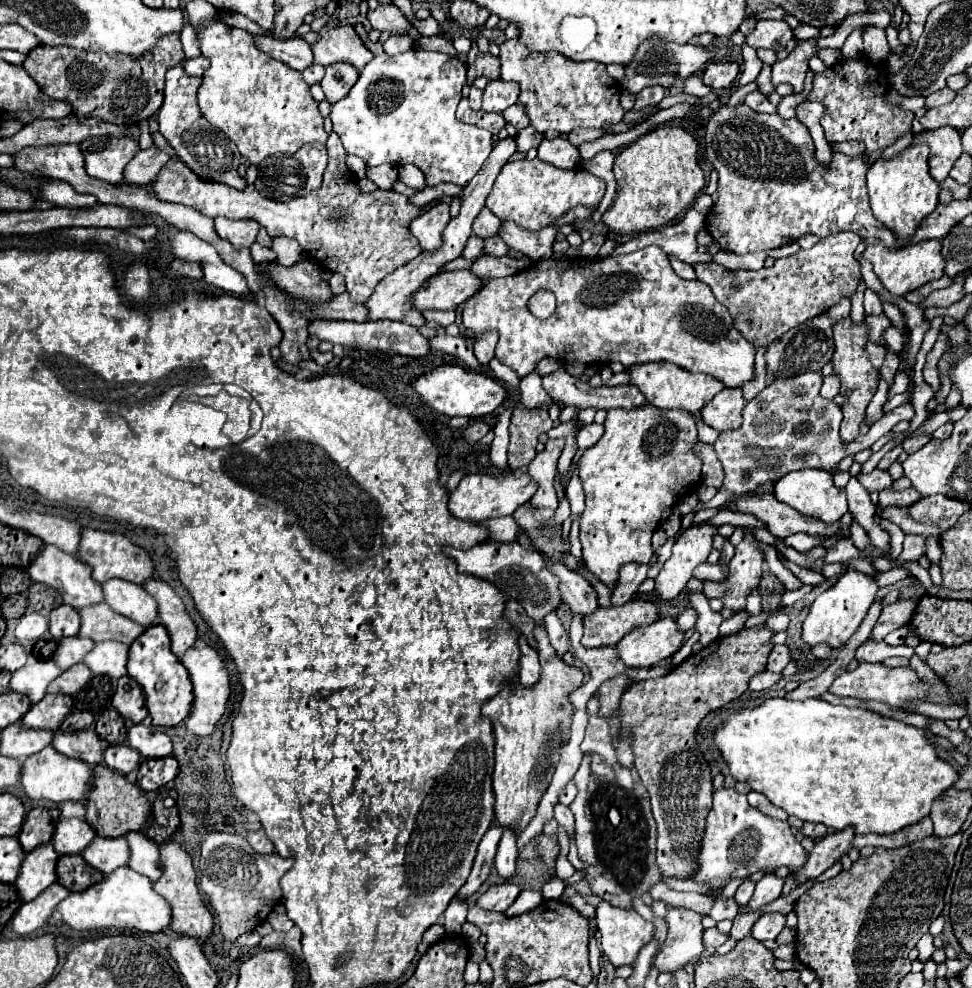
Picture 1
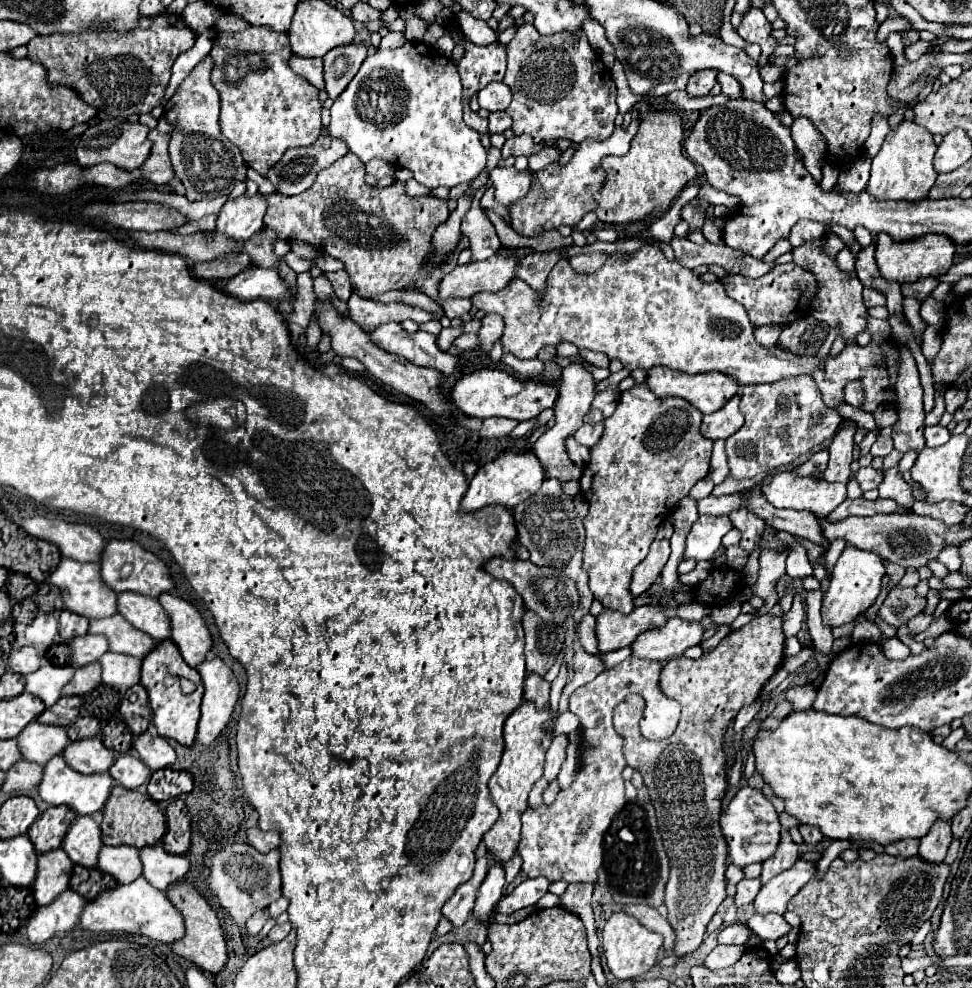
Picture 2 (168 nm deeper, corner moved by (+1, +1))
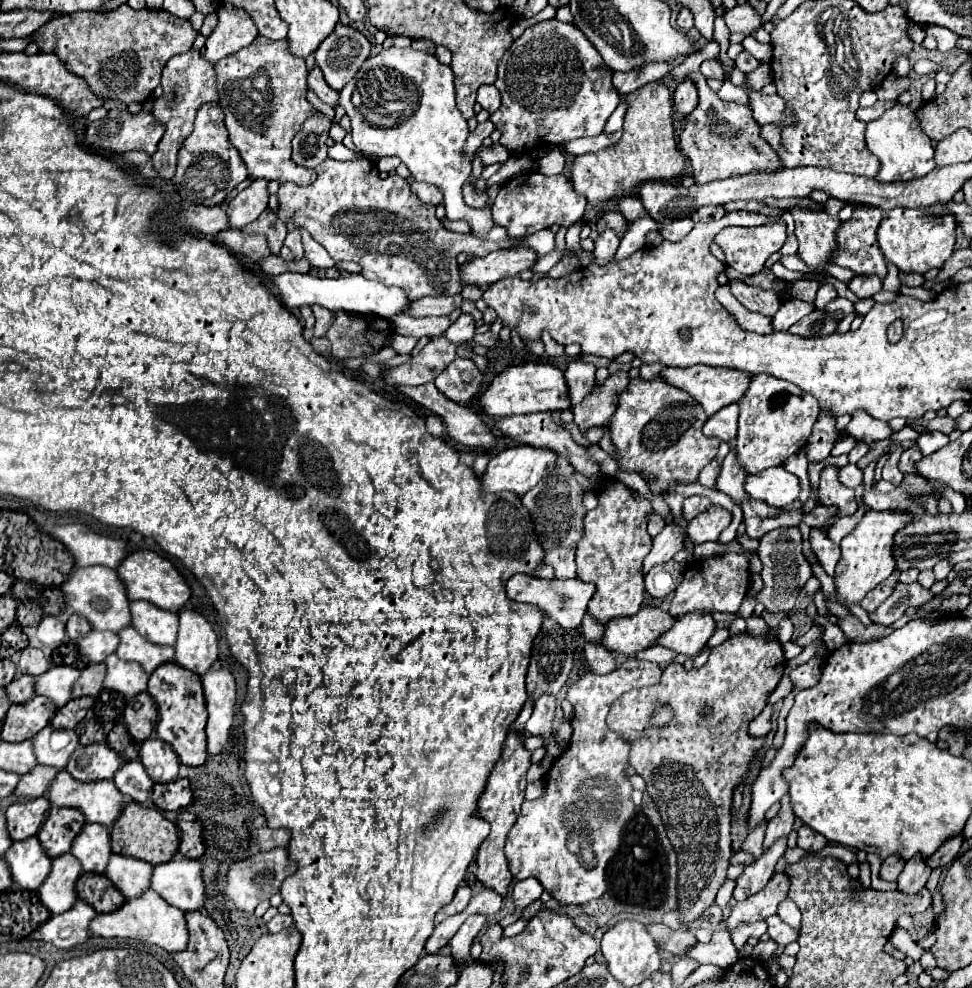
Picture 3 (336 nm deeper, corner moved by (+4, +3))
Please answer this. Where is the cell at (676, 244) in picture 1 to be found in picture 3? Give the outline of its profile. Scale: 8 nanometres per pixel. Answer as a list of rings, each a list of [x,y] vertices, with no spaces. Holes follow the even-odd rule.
[[[724,285],[716,291],[716,299],[726,307],[726,311],[732,313],[734,319],[738,319],[738,323],[746,329],[746,331],[752,331],[752,333],[760,333],[760,335],[766,335],[766,333],[772,333],[772,325],[770,325],[770,319],[760,315],[760,313],[752,313],[748,311],[732,293],[730,293],[730,285]]]

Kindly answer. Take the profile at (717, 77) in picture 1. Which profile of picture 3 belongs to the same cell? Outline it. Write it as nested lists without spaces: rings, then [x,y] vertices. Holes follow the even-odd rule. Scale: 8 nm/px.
[[[682,81],[678,83],[674,97],[672,97],[672,107],[676,111],[676,115],[690,115],[692,109],[696,109],[698,105],[698,93],[696,87],[692,85],[692,81]]]

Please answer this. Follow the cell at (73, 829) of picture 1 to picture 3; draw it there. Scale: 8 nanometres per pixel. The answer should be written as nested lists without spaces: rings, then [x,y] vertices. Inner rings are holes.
[[[86,825],[82,833],[74,839],[70,853],[82,863],[88,873],[104,873],[108,865],[108,857],[112,857],[110,849],[110,831],[102,825]]]

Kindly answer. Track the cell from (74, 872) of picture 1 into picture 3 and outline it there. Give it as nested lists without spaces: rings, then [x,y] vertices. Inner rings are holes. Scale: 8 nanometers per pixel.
[[[84,873],[78,879],[78,897],[90,903],[98,913],[112,913],[124,905],[124,895],[112,885],[106,875]]]

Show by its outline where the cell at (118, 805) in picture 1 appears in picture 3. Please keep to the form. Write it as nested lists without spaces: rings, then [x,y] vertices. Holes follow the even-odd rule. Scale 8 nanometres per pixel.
[[[130,803],[124,807],[120,819],[114,823],[112,831],[112,851],[116,855],[124,855],[124,857],[134,857],[134,859],[142,859],[148,861],[152,865],[170,861],[176,851],[178,851],[178,827],[166,819],[162,815],[162,811],[154,809],[154,807],[146,807],[140,803]]]

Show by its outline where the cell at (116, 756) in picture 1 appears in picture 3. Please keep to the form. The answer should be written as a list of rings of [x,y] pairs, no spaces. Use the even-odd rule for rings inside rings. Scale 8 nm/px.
[[[138,759],[124,763],[116,773],[114,783],[124,795],[132,797],[132,801],[136,803],[146,803],[154,787],[152,779],[148,777],[148,773],[144,773],[144,765],[140,765]]]

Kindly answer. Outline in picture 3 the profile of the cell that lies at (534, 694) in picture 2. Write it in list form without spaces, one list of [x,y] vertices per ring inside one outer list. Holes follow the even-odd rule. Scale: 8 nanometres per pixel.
[[[542,695],[536,705],[534,705],[534,713],[526,723],[526,731],[530,735],[542,737],[542,747],[546,749],[548,757],[558,757],[560,755],[560,747],[552,741],[552,721],[554,721],[554,697]]]

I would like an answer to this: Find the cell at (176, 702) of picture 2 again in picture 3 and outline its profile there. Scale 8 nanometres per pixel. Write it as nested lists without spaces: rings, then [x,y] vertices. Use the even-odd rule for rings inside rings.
[[[166,663],[150,675],[148,693],[156,701],[158,713],[160,713],[160,719],[156,725],[158,737],[164,739],[168,745],[172,745],[172,749],[180,757],[180,763],[184,763],[188,767],[204,765],[208,759],[208,751],[206,751],[208,711],[206,711],[206,703],[204,703],[204,695],[202,695],[200,677],[188,669],[182,669],[176,663]],[[188,693],[192,693],[190,699],[188,699]]]

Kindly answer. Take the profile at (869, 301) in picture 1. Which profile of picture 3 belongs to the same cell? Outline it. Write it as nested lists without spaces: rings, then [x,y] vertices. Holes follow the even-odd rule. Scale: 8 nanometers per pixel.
[[[864,275],[864,277],[854,277],[848,287],[850,287],[850,291],[854,291],[860,299],[866,299],[866,297],[876,295],[876,293],[882,289],[882,281],[880,281],[880,277]]]

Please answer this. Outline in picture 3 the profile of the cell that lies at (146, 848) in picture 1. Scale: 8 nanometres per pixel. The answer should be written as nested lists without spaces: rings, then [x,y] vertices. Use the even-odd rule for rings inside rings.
[[[174,857],[168,863],[156,865],[152,873],[152,889],[170,905],[182,911],[200,911],[204,907],[204,881],[202,881],[202,865],[194,859]]]

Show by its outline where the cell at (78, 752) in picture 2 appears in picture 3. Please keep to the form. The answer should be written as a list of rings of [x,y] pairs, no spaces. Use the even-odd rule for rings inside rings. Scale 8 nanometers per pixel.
[[[102,741],[88,747],[78,747],[70,757],[66,771],[78,781],[102,781],[112,779],[120,765],[120,757],[108,749],[106,741]]]

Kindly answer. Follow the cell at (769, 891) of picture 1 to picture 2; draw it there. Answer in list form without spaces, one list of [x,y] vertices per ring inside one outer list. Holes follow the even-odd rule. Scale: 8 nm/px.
[[[783,829],[781,831],[781,843],[779,849],[775,851],[775,855],[771,859],[767,859],[763,863],[763,873],[759,877],[761,883],[769,883],[773,877],[777,877],[779,873],[783,873],[785,869],[789,869],[795,861],[799,859],[799,845],[791,839],[789,831]]]

